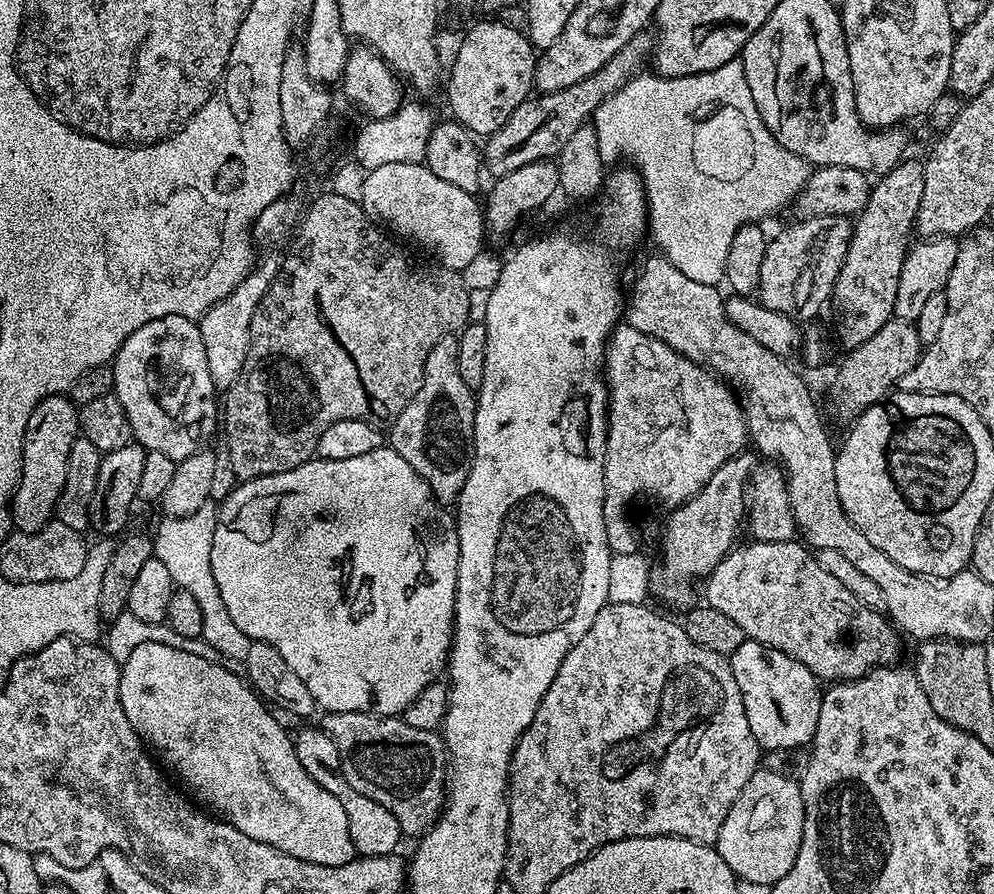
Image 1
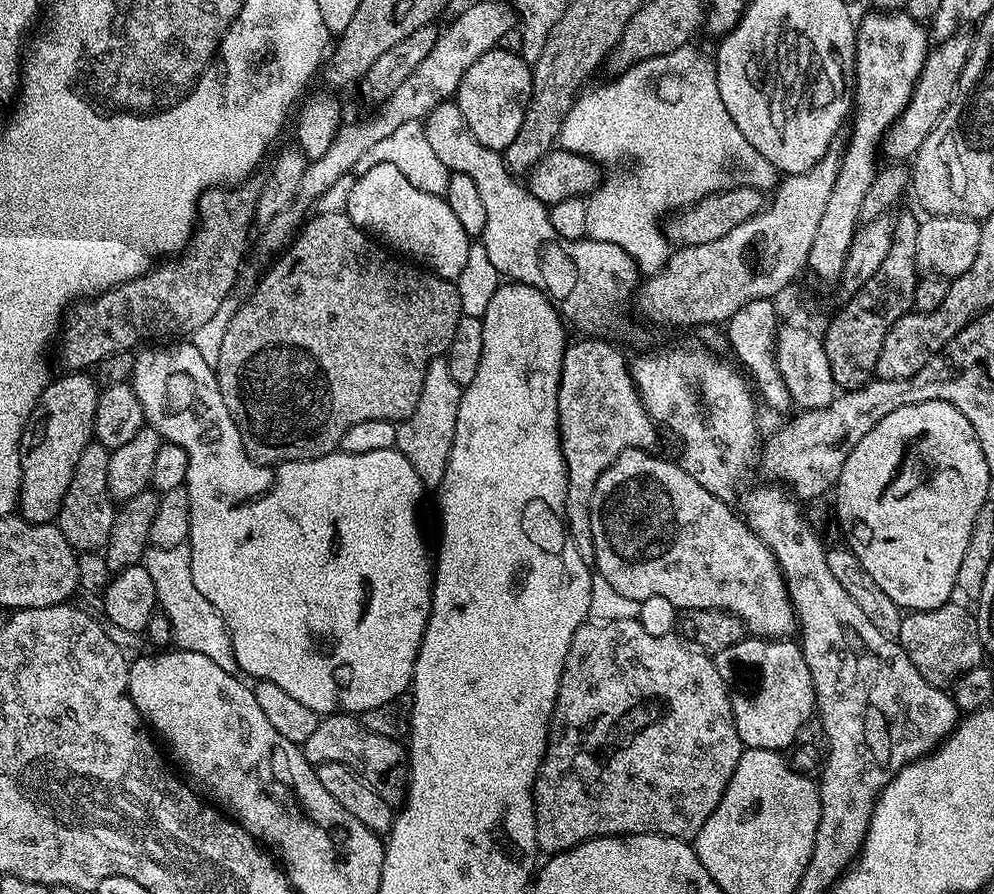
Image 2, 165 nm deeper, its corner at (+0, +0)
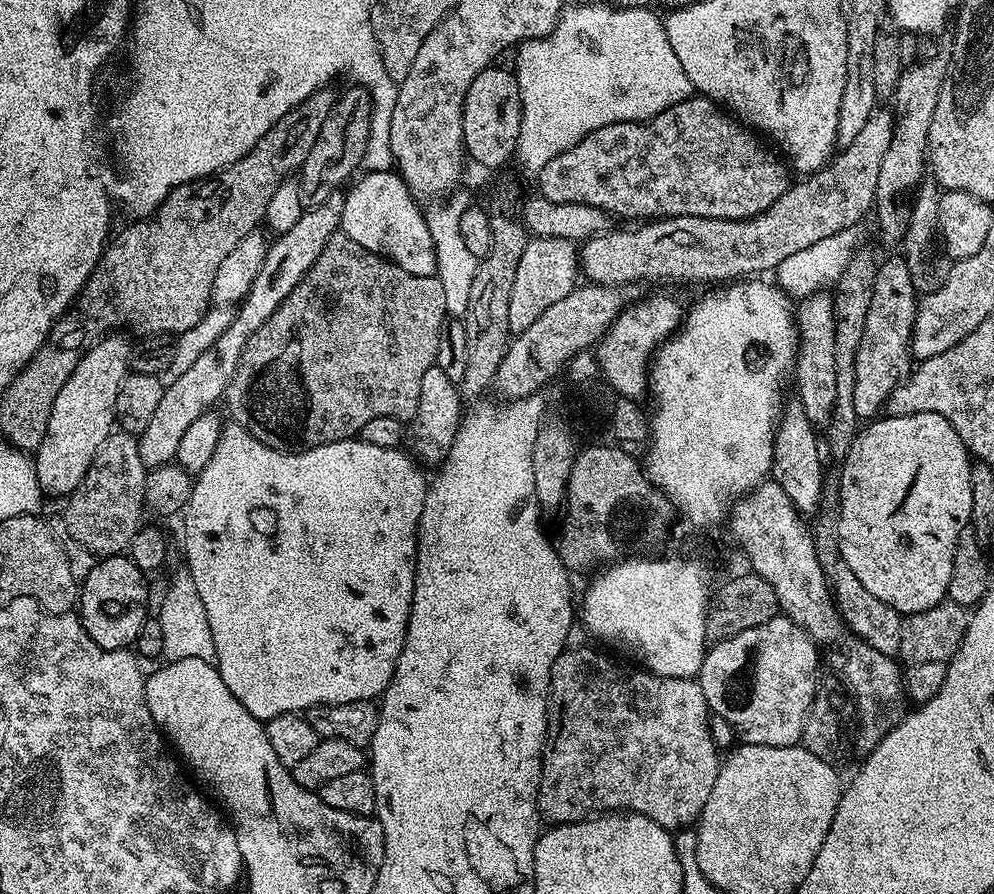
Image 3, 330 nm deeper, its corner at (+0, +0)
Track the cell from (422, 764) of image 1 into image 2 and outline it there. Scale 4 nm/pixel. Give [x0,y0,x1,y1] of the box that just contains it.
[302,714,409,806]

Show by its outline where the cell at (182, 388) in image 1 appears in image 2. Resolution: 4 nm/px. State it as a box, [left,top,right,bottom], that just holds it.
[130,342,434,714]

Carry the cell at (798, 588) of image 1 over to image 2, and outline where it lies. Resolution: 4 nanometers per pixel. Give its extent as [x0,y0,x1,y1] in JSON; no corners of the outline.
[587,448,798,637]

